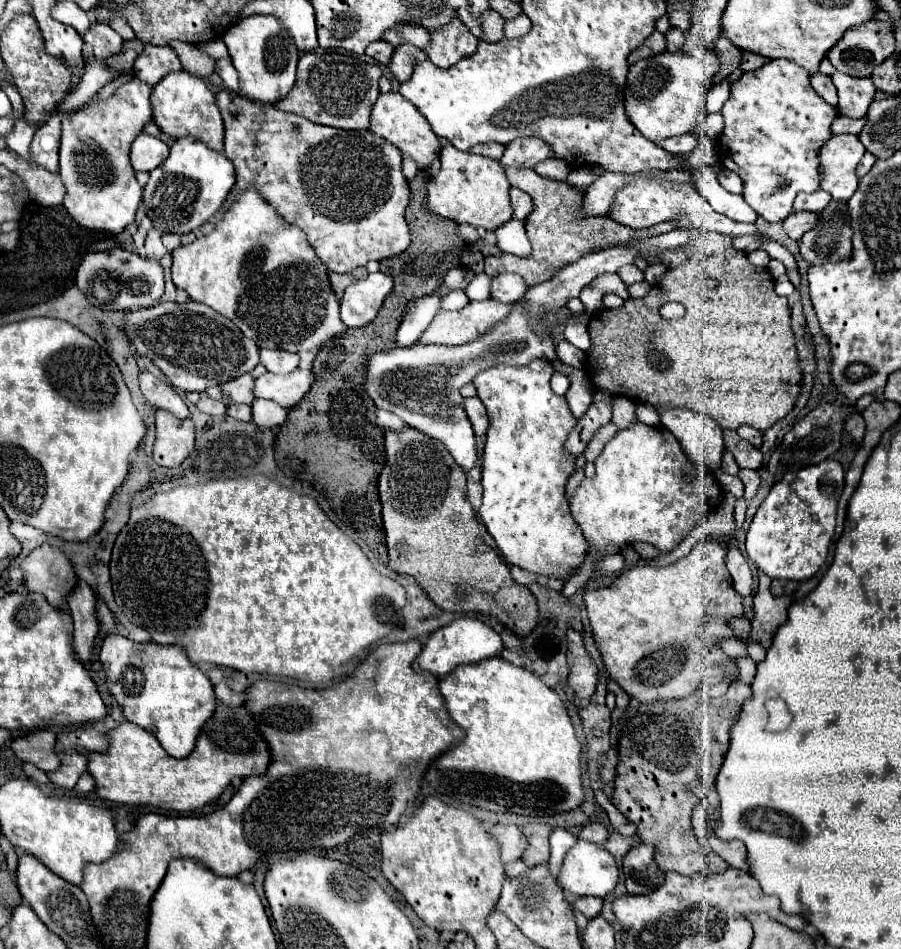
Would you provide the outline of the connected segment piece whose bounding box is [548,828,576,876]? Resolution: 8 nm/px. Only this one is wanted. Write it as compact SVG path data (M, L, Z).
M556 828L552 834L550 834L550 846L552 846L552 854L550 854L550 872L554 876L558 876L558 870L560 870L560 864L562 864L562 858L564 854L568 852L568 848L576 842L576 836L564 828Z

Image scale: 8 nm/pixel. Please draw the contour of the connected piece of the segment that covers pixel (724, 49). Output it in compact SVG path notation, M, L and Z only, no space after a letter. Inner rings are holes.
M720 36L716 42L716 52L720 54L720 74L716 76L716 82L720 82L720 78L730 76L730 72L740 66L742 50L732 46L732 42L728 42L728 38Z

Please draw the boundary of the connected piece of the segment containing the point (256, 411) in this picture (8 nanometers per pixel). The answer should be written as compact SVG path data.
M254 400L252 402L252 422L260 428L278 428L286 422L288 410L278 406L272 400Z

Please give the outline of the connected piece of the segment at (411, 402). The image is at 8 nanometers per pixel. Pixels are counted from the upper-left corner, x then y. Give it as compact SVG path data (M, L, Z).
M516 306L516 310L512 310L512 314L504 318L504 322L500 322L500 326L492 326L488 334L482 334L472 342L460 346L396 346L388 352L374 354L368 362L366 392L378 408L392 410L408 426L418 428L424 434L440 440L454 456L456 464L468 472L476 464L478 452L476 436L472 424L468 422L460 388L472 382L478 372L496 364L524 366L536 358L556 358L552 336L548 334L548 338L540 338L540 334L532 330L532 324L528 322L524 310Z

